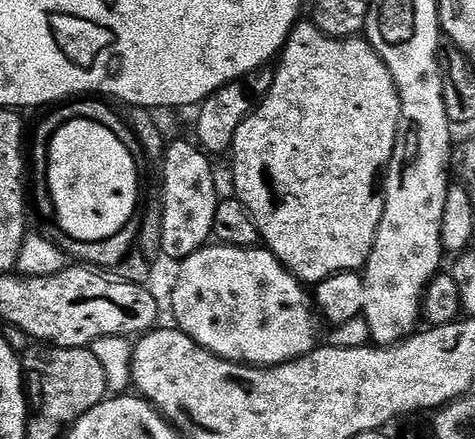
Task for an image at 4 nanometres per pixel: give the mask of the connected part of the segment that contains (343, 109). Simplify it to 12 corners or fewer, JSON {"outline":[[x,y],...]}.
{"outline":[[292,29],[232,186],[305,284],[360,272],[400,93],[363,37]]}

